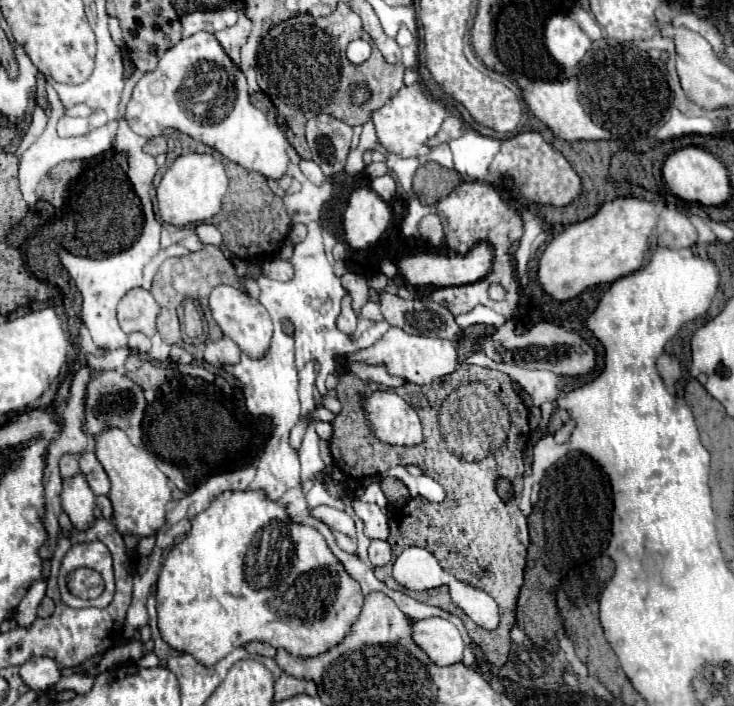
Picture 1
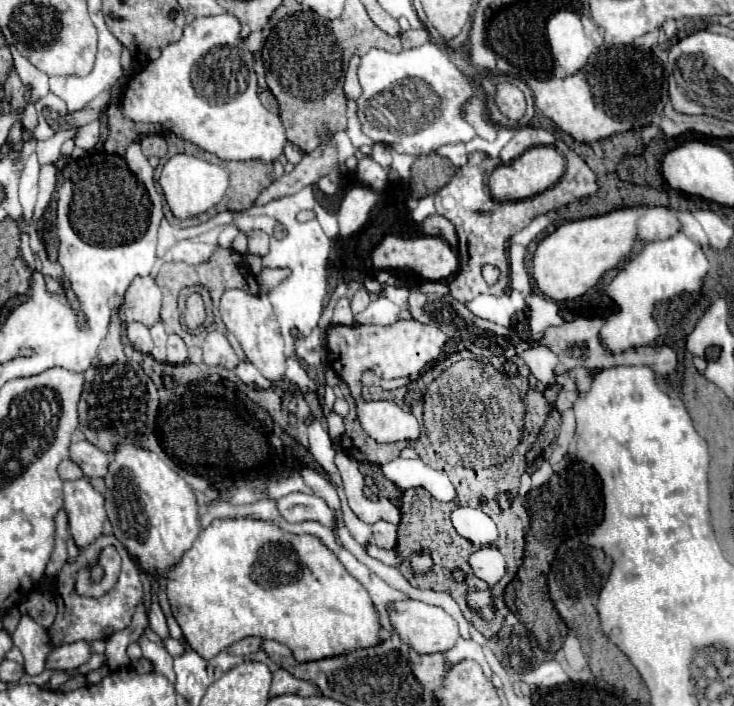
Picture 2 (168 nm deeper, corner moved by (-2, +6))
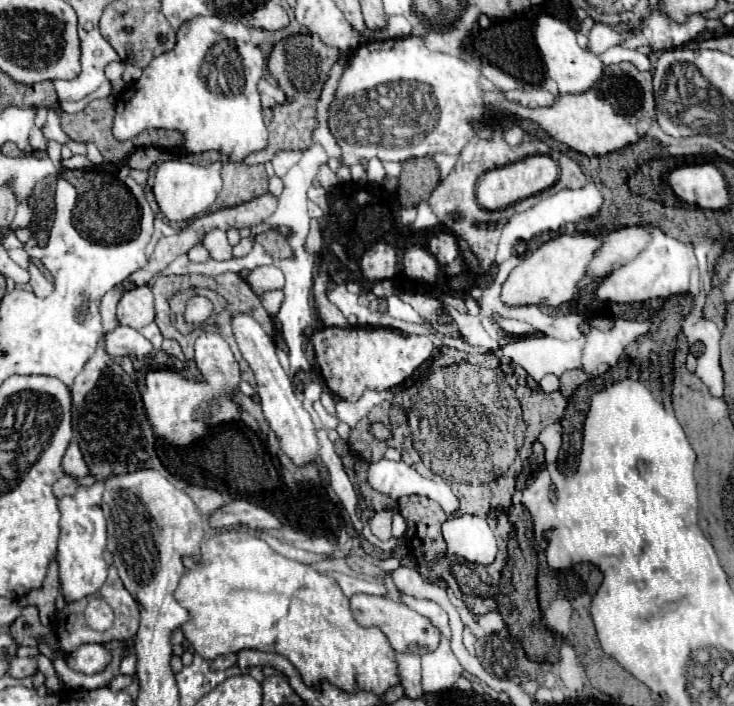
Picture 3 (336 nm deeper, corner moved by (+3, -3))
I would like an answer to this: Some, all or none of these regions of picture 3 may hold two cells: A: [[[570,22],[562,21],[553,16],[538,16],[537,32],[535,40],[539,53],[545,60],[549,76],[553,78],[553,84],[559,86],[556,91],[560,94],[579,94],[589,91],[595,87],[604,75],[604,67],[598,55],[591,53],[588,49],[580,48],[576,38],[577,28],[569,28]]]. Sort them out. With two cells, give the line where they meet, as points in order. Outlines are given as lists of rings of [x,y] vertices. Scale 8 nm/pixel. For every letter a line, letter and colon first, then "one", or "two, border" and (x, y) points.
A: one

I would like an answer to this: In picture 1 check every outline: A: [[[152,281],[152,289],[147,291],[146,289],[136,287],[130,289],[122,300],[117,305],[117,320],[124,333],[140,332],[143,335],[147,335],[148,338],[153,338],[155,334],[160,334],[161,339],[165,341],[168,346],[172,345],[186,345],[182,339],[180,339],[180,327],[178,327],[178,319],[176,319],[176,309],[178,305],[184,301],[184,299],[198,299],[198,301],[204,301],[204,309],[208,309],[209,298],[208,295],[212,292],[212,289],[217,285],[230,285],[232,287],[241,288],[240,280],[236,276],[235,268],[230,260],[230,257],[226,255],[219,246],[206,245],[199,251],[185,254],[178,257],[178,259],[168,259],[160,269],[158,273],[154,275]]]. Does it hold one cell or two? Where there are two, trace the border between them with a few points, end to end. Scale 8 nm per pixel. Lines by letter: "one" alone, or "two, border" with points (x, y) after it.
A: two, border (150, 291), (158, 306), (156, 316), (157, 333)

